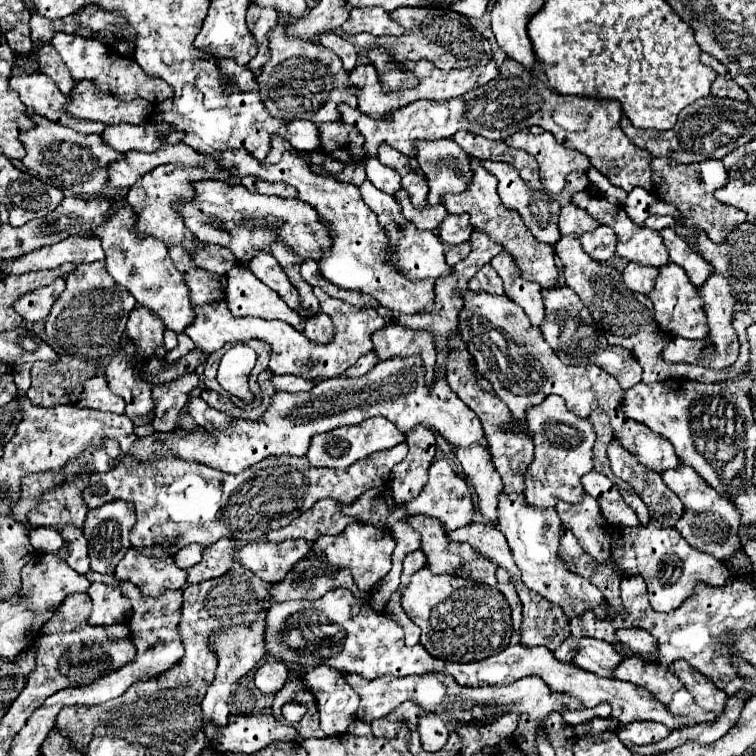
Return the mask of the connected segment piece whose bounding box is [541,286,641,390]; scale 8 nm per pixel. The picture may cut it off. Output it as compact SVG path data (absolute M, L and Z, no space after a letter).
M569 286L543 288L543 304L545 304L545 320L541 332L553 352L561 358L563 364L581 366L581 364L597 364L611 376L619 380L619 384L629 390L637 382L641 382L641 366L623 346L609 346L603 332L599 332L595 320L591 318L585 304L575 296Z

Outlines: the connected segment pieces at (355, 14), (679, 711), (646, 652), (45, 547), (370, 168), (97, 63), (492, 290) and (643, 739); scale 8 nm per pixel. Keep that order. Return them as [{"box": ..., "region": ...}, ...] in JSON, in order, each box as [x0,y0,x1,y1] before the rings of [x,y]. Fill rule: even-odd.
[{"box":[341,8,405,36],"region":[[[353,8],[351,20],[347,20],[341,30],[349,36],[359,32],[367,32],[373,36],[401,36],[405,28],[391,20],[389,12],[385,12],[383,8]]]},{"box":[667,688,715,722],"region":[[[683,688],[683,690],[679,690],[675,696],[673,696],[673,700],[671,700],[671,704],[667,706],[673,714],[677,714],[677,716],[687,716],[687,718],[693,718],[693,722],[711,722],[711,720],[715,720],[715,714],[713,712],[703,712],[703,708],[699,708],[697,704],[695,704],[695,700],[693,700],[693,696]]]},{"box":[617,628,657,664],"region":[[[631,628],[631,630],[617,632],[617,638],[619,638],[621,644],[629,646],[645,662],[657,664],[655,662],[655,656],[657,656],[657,640],[649,632],[639,630],[639,628]]]},{"box":[31,528,63,554],"region":[[[35,528],[31,530],[31,546],[41,554],[57,552],[63,546],[63,538],[55,528]]]},{"box":[365,158,401,194],"region":[[[377,158],[373,160],[367,160],[365,162],[365,168],[367,168],[367,180],[379,188],[381,192],[387,192],[387,194],[395,194],[399,188],[401,188],[401,180],[399,180],[399,174],[391,168],[387,168],[385,164],[381,164]]]},{"box":[51,34,173,104],"region":[[[55,34],[51,44],[55,46],[55,50],[61,54],[63,62],[67,64],[71,76],[75,82],[81,82],[81,80],[89,80],[93,84],[97,84],[97,88],[101,88],[101,92],[107,92],[107,94],[113,94],[121,100],[135,100],[135,98],[143,98],[151,104],[159,104],[167,98],[171,98],[171,92],[173,88],[163,82],[163,80],[157,80],[157,78],[151,78],[147,76],[139,64],[135,64],[135,60],[131,58],[125,58],[117,52],[113,52],[109,46],[105,46],[103,42],[99,40],[93,40],[93,38],[81,38],[81,36],[75,36],[75,34]]]},{"box":[469,264,505,294],"region":[[[485,264],[469,282],[469,290],[473,292],[487,292],[487,294],[505,294],[503,282],[499,274],[491,268],[491,264]]]},{"box":[617,722,669,744],"region":[[[631,722],[631,724],[623,724],[617,730],[617,736],[621,742],[631,742],[631,744],[653,744],[663,740],[665,736],[669,736],[669,728],[659,724],[659,722]]]}]

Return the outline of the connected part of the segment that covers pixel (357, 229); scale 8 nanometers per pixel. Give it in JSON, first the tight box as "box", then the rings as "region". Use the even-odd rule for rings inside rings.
{"box":[221,150,435,314],"region":[[[229,150],[229,152],[221,154],[221,166],[237,168],[239,178],[257,176],[267,182],[293,184],[299,190],[297,198],[307,202],[311,208],[315,208],[315,212],[321,216],[321,220],[329,226],[331,240],[333,240],[331,248],[321,256],[321,260],[317,260],[319,272],[323,266],[321,274],[325,280],[329,280],[331,284],[345,288],[345,290],[357,290],[357,292],[371,294],[379,300],[379,304],[383,304],[385,308],[389,308],[393,312],[415,314],[421,310],[429,310],[433,306],[433,298],[435,298],[435,294],[433,294],[435,280],[409,280],[397,268],[393,268],[387,262],[393,246],[389,244],[389,238],[385,236],[383,226],[377,222],[377,214],[363,202],[359,188],[353,184],[341,184],[335,180],[335,176],[313,174],[311,164],[325,166],[329,172],[341,172],[345,166],[343,162],[331,160],[329,156],[321,154],[319,150],[311,152],[311,156],[307,154],[305,158],[285,152],[281,162],[269,164],[269,166],[255,160],[249,152],[243,152],[243,150]]]}

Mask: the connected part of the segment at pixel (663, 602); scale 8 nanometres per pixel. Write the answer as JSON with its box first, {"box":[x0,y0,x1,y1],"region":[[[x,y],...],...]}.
{"box":[611,526,731,612],"region":[[[639,526],[639,528],[615,528],[611,532],[611,556],[625,576],[643,576],[647,580],[649,602],[657,612],[671,612],[695,594],[695,584],[723,586],[731,572],[721,560],[691,548],[675,528]]]}

